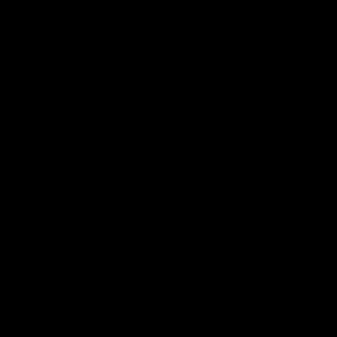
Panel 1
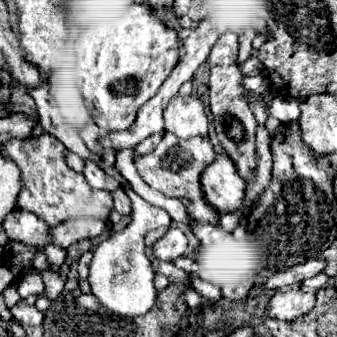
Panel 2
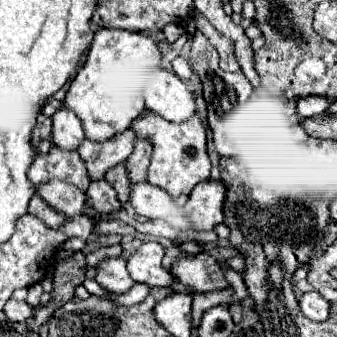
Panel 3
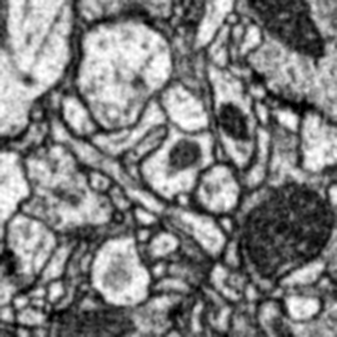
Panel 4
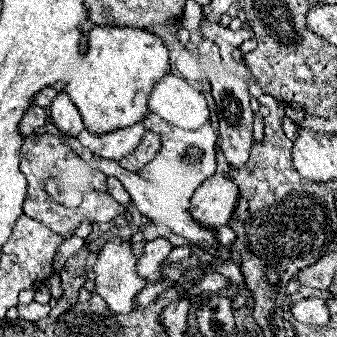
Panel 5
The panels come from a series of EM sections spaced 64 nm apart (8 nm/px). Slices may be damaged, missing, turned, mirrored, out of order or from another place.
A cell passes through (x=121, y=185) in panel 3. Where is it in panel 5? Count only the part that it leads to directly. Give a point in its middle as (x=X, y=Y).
(x=118, y=191)

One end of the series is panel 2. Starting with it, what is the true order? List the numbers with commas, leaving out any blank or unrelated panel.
2, 4, 5, 3

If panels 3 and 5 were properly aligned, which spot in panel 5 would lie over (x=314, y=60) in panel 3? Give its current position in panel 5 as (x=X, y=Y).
(x=303, y=61)

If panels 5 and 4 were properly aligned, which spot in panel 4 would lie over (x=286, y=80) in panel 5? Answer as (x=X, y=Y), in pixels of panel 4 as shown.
(x=295, y=79)

